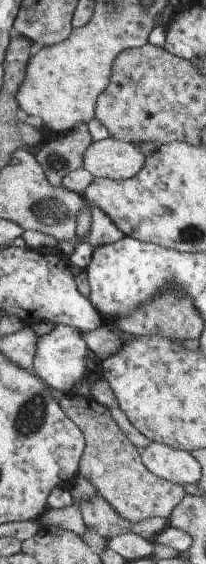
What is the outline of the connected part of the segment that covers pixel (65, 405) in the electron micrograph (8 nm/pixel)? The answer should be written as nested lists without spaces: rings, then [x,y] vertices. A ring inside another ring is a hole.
[[[67,393],[57,399],[61,411],[85,436],[85,451],[79,462],[79,474],[97,490],[114,512],[127,522],[137,523],[149,518],[168,519],[186,493],[180,485],[158,478],[141,463],[138,448],[135,448],[119,430],[109,410],[98,404],[89,395]]]

